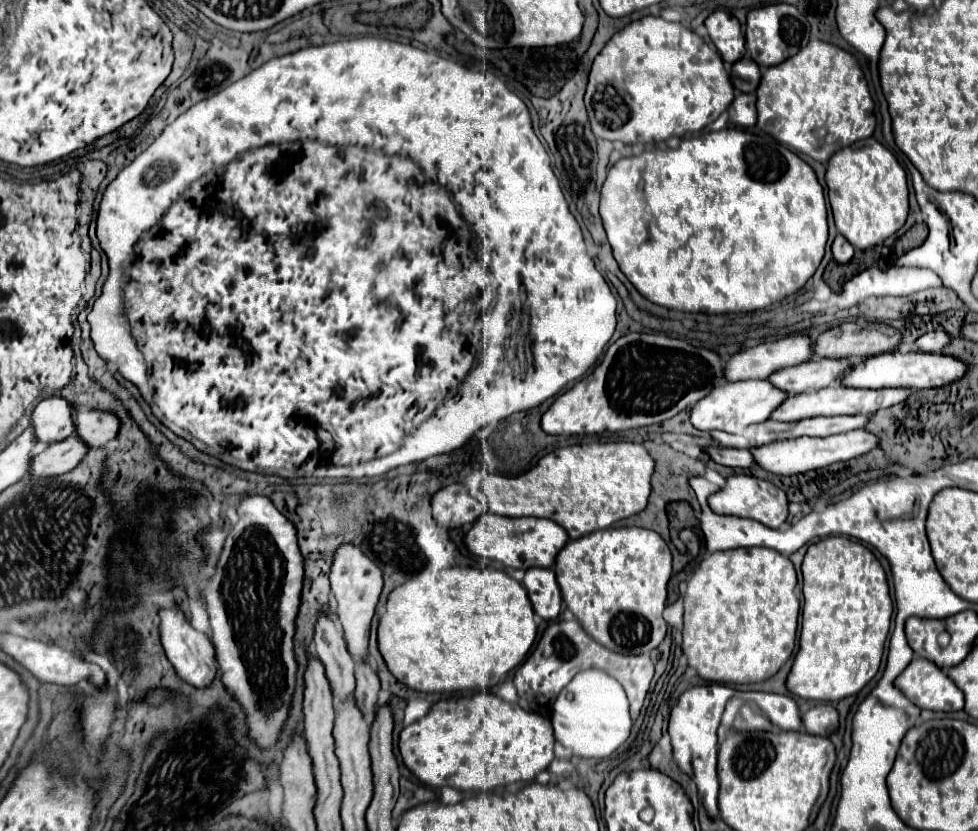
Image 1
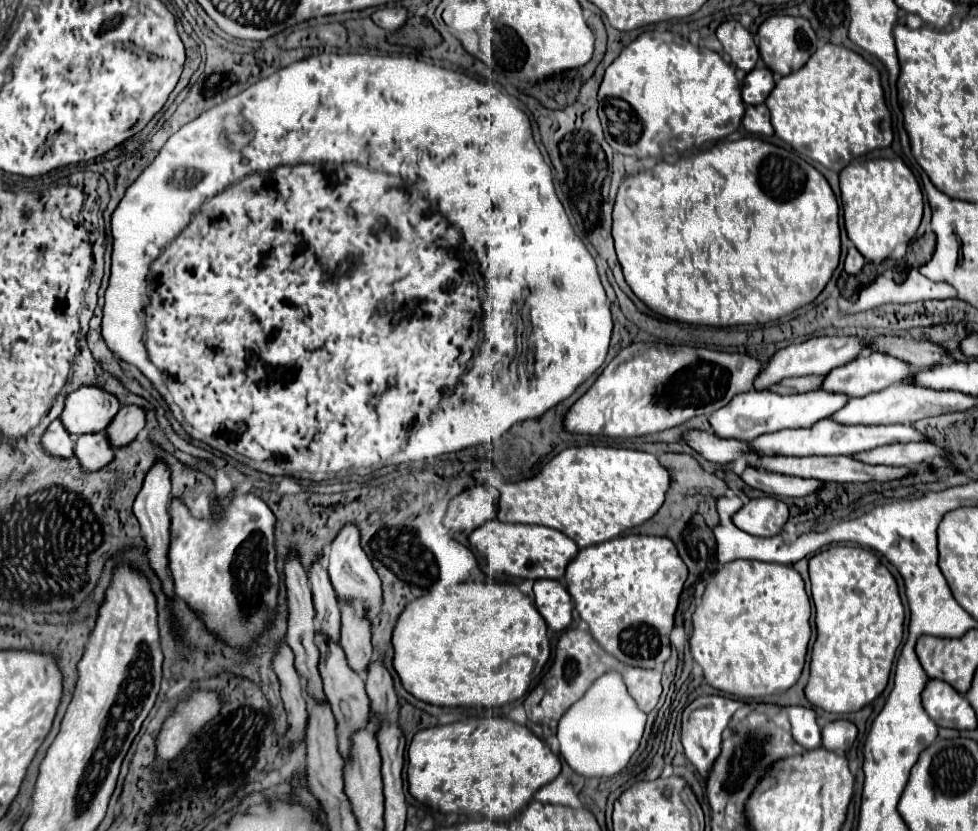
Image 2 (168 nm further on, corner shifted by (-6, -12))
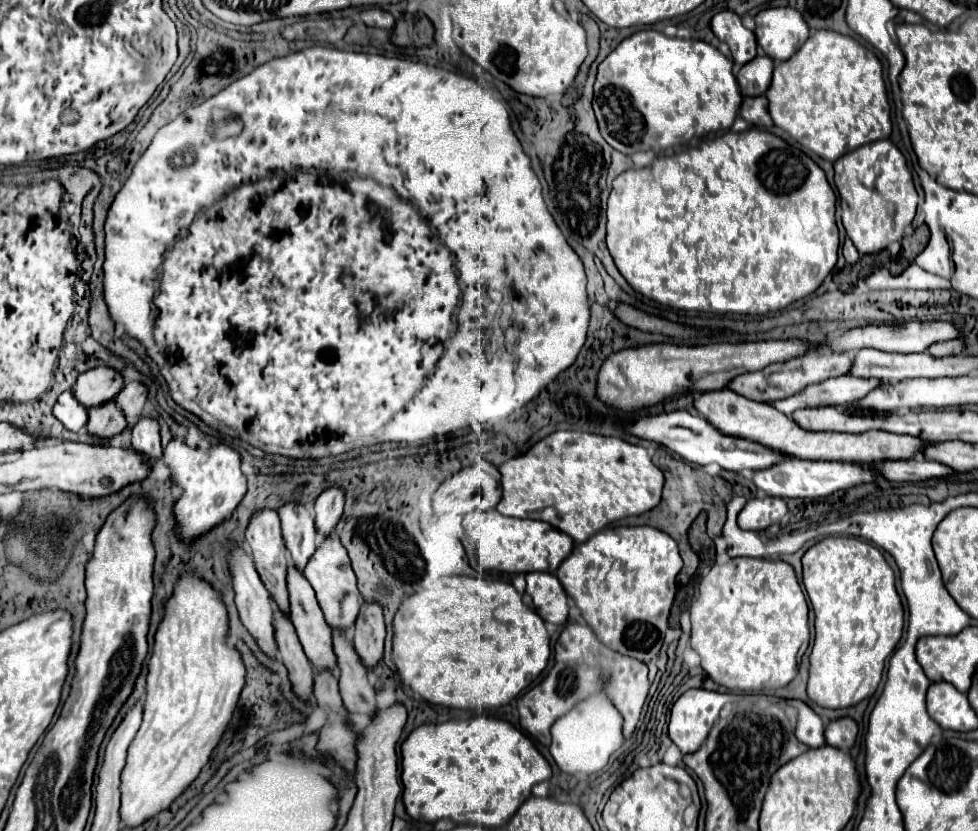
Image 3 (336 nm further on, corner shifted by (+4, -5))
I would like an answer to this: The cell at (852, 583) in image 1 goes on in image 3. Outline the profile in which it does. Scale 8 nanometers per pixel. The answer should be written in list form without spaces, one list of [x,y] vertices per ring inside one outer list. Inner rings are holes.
[[[828,536],[816,542],[806,550],[802,564],[804,586],[816,614],[816,642],[810,654],[808,698],[824,708],[856,706],[876,692],[886,658],[902,638],[904,608],[896,592],[894,572],[876,546],[852,536]]]

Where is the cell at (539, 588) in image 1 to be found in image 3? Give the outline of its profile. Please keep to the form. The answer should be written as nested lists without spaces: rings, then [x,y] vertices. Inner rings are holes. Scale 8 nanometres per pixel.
[[[548,572],[526,574],[526,592],[532,596],[534,610],[542,620],[552,624],[566,624],[568,620],[568,596],[556,576]]]

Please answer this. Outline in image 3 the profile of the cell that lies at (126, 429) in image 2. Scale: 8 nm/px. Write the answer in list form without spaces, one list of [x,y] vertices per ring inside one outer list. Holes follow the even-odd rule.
[[[130,382],[120,390],[114,400],[116,404],[120,404],[120,408],[124,408],[124,414],[128,418],[138,418],[142,416],[142,408],[148,400],[148,388],[142,382]]]

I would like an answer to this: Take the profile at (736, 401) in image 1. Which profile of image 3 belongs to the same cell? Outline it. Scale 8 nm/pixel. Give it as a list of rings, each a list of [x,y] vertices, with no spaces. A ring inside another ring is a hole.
[[[840,376],[840,378],[828,378],[820,384],[808,386],[804,392],[772,402],[774,408],[790,416],[796,408],[806,406],[832,406],[832,404],[852,404],[860,398],[864,398],[874,388],[882,386],[884,382],[880,378],[858,378],[858,376]]]

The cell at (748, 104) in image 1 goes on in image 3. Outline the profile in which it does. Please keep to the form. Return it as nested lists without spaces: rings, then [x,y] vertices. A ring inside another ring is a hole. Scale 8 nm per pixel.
[[[754,96],[754,98],[744,98],[742,102],[742,108],[740,108],[740,116],[750,122],[752,126],[758,126],[758,128],[766,128],[770,130],[774,124],[772,124],[772,118],[768,114],[768,100],[766,96]]]

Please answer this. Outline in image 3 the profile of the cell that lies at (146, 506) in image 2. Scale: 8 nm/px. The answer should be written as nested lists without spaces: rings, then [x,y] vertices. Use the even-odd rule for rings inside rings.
[[[146,416],[138,418],[138,422],[132,428],[132,448],[136,448],[136,452],[144,452],[148,460],[158,462],[162,458],[158,420]]]

